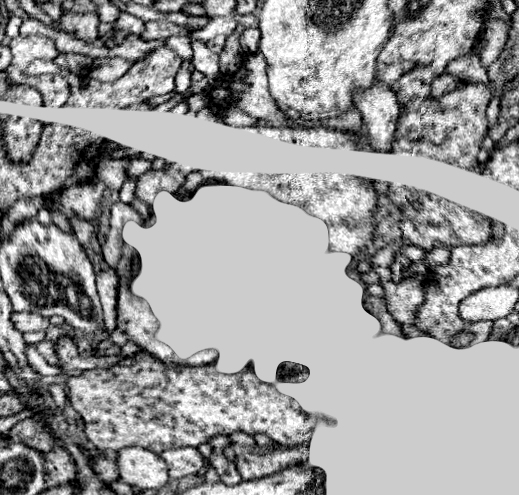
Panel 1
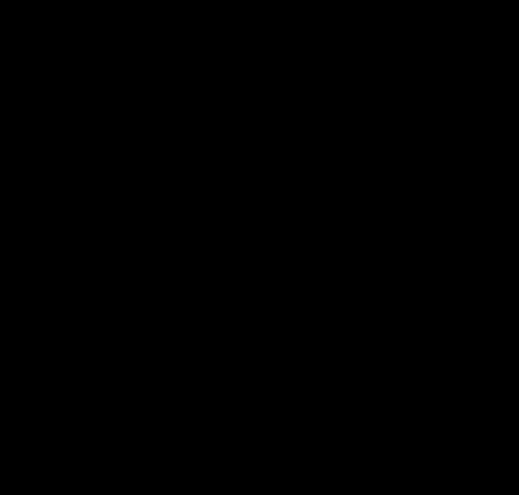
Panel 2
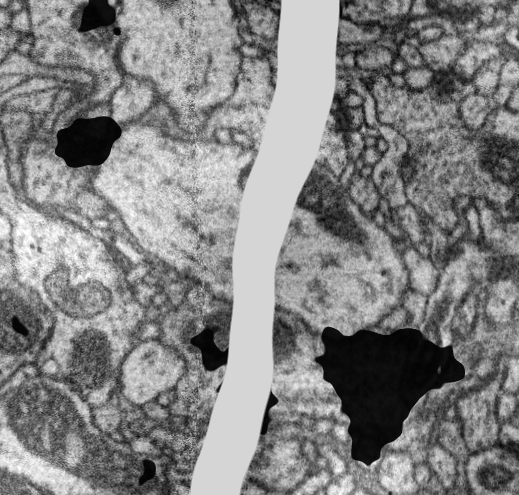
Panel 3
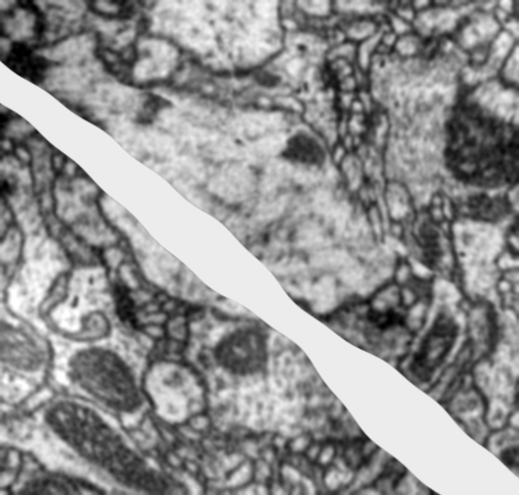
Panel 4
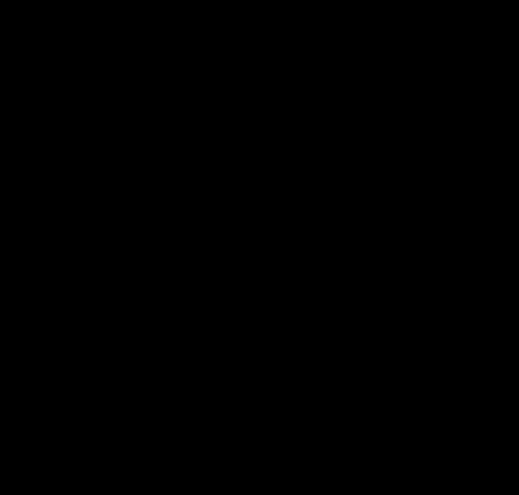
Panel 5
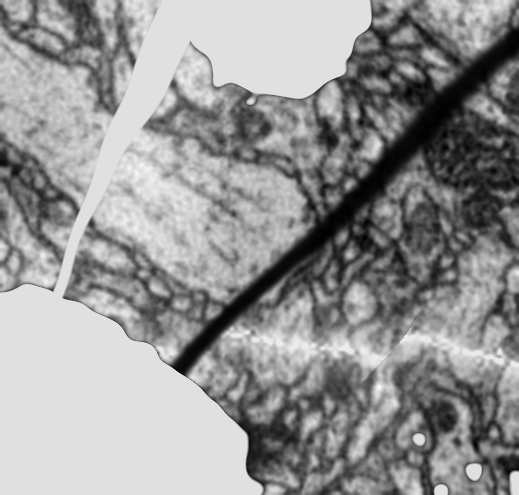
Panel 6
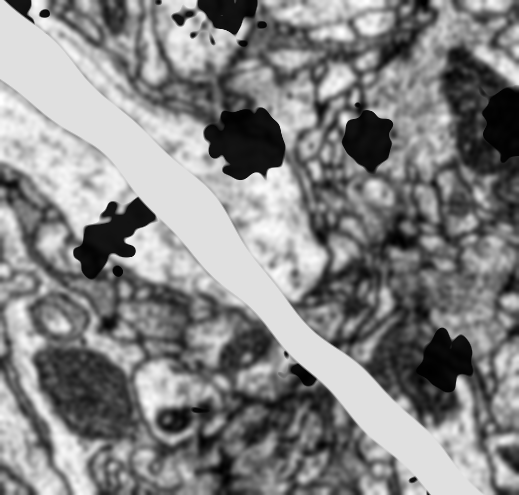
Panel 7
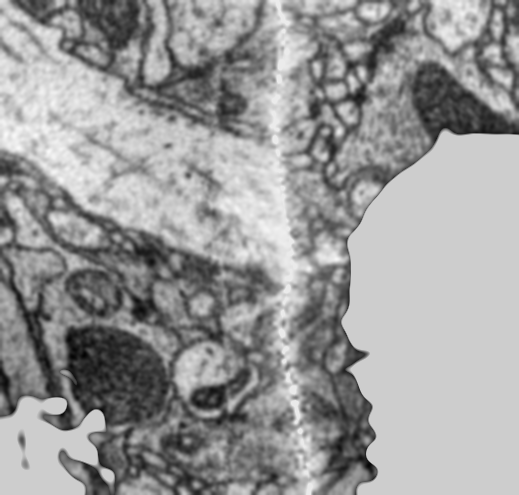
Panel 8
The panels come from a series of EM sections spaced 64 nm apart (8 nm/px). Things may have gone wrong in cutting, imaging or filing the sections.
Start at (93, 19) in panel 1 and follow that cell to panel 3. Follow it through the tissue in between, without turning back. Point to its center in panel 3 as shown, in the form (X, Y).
(478, 53)

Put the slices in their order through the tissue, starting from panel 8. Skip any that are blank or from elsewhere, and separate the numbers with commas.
8, 7, 6, 4, 3, 1

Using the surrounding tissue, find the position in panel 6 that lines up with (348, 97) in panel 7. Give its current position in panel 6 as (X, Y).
(355, 123)

